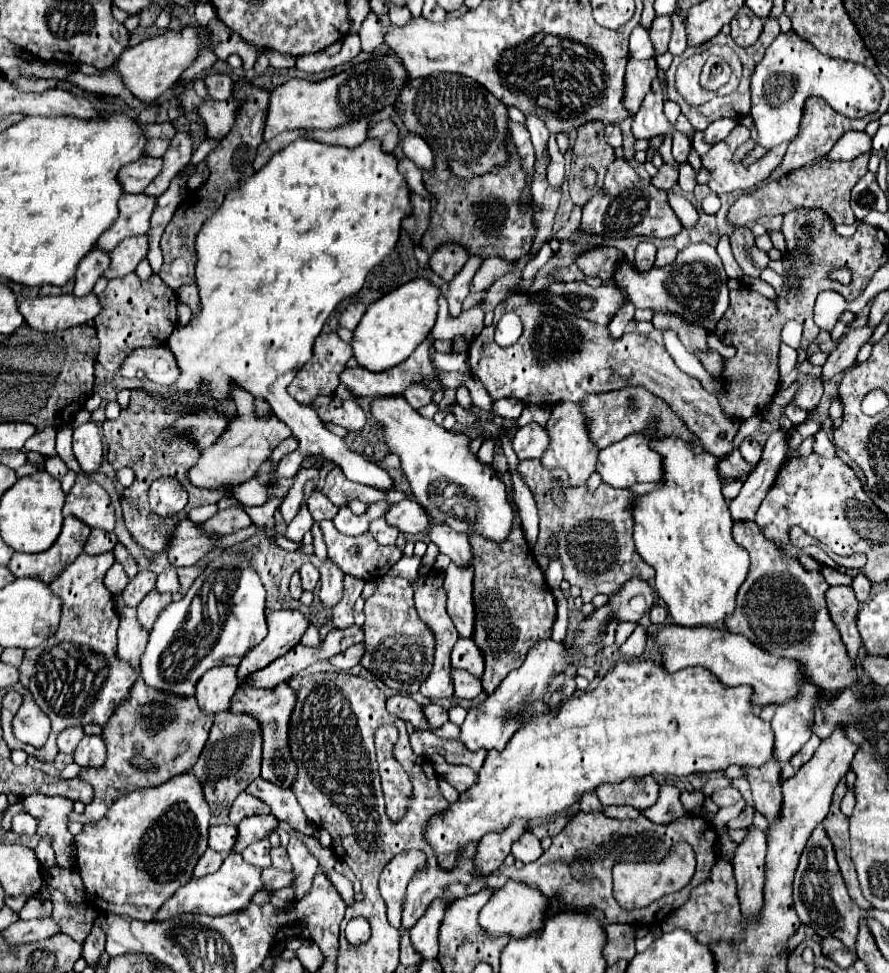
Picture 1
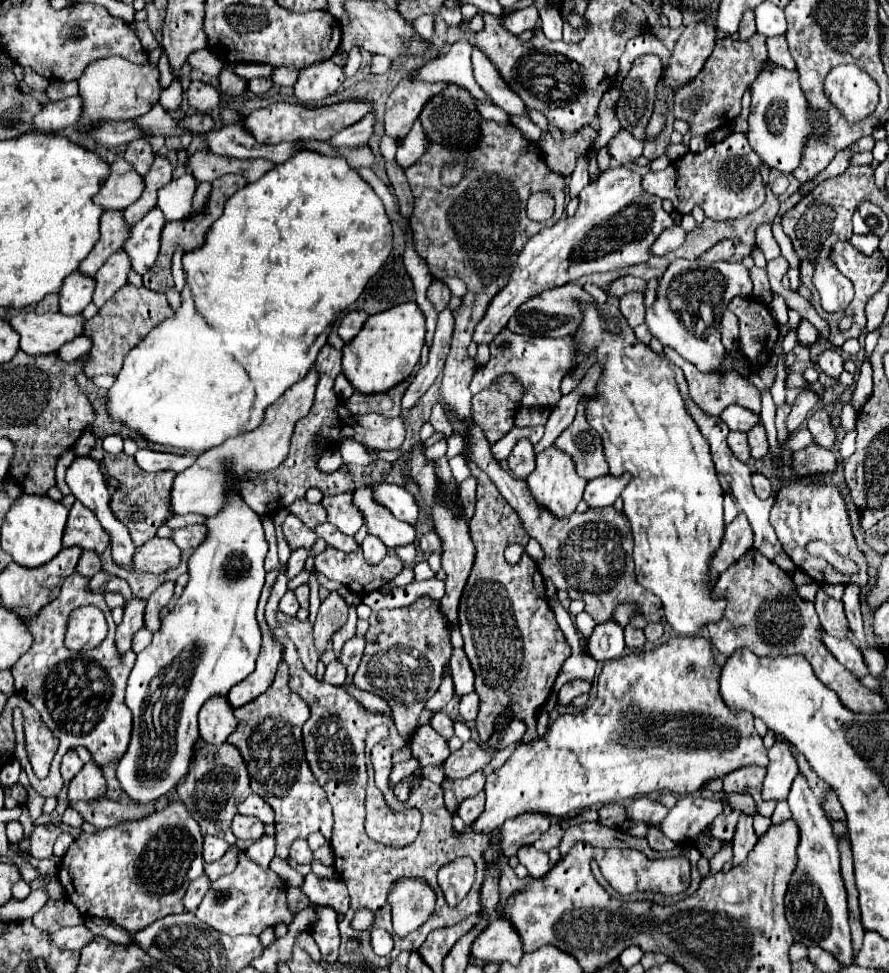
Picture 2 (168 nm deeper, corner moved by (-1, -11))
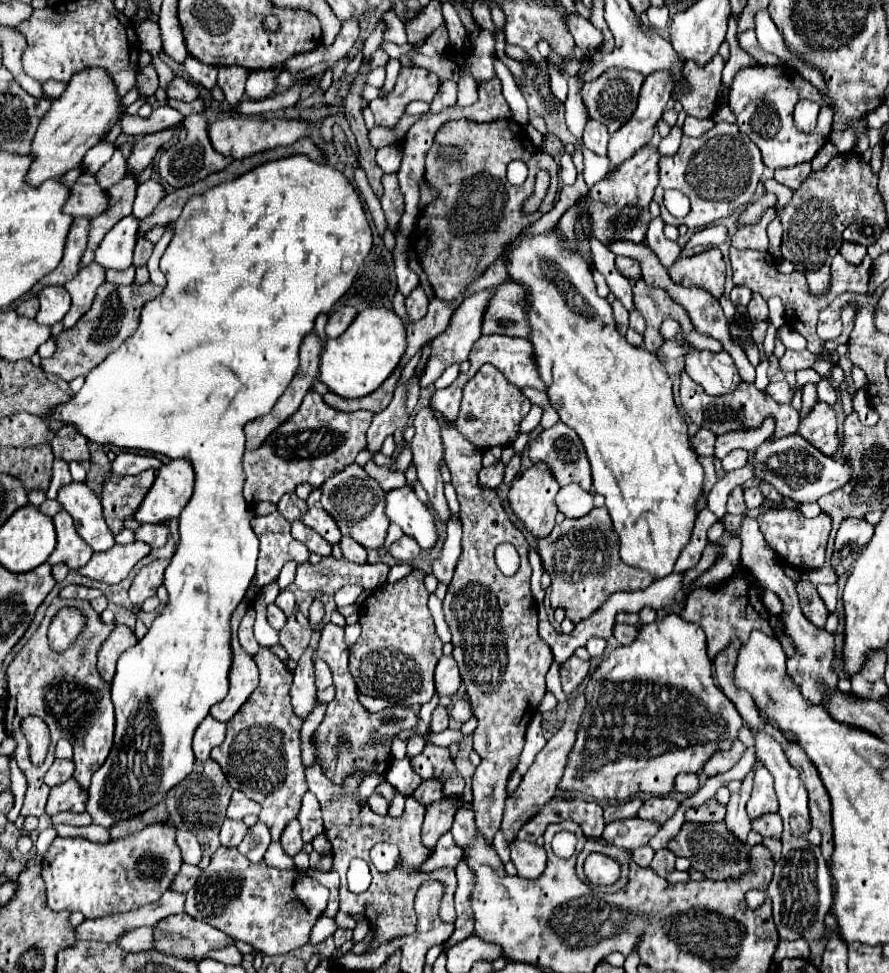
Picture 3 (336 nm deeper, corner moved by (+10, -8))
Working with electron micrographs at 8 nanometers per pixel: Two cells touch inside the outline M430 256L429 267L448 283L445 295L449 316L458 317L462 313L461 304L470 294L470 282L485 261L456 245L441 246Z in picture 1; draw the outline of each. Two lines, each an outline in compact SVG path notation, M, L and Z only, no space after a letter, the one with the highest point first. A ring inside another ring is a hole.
M444 245L430 255L429 267L449 283L469 260L470 254L462 246Z
M470 256L455 278L448 283L448 287L445 288L445 295L450 317L455 318L462 313L461 304L463 304L465 297L470 294L470 282L483 263L485 261L482 260L482 257Z

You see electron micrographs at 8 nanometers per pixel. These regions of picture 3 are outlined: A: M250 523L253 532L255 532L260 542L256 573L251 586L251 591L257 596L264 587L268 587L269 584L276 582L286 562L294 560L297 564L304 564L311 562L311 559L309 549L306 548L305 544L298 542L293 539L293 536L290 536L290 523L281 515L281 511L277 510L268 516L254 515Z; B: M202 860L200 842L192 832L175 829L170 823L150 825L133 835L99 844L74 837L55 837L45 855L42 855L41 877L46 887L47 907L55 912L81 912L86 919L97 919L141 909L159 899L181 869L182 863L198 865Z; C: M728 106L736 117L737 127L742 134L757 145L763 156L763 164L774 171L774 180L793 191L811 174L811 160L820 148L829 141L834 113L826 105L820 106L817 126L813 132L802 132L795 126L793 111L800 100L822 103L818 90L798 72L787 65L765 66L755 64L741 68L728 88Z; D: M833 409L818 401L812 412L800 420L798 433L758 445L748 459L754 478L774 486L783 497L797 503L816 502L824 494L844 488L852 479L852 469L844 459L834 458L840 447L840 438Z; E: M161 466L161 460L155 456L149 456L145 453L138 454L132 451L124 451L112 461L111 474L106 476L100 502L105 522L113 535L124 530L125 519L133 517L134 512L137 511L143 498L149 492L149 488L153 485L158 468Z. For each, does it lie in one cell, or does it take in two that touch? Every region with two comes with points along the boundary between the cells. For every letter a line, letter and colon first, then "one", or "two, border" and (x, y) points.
A: one
B: two, border (176, 829), (174, 840), (180, 851), (182, 862)
C: two, border (809, 163), (805, 161), (791, 167), (779, 167), (775, 170)
D: two, border (797, 433), (802, 435), (819, 451), (833, 457)
E: two, border (157, 469), (150, 467), (135, 475), (111, 474)

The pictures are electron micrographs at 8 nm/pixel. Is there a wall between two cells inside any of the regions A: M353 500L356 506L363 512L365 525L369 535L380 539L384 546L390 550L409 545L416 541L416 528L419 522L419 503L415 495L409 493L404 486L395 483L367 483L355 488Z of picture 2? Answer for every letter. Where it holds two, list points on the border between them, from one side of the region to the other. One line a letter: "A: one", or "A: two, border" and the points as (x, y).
A: two, border (365, 484), (370, 487), (374, 501), (385, 506), (397, 518), (406, 520), (414, 526)

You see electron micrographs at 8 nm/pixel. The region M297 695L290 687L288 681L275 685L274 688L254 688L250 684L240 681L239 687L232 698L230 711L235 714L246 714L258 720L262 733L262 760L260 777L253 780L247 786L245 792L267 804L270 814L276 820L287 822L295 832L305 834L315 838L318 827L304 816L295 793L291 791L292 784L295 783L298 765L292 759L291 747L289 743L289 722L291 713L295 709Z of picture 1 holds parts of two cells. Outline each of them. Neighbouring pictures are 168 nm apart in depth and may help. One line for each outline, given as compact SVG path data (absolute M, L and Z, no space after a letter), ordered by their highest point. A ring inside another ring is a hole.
M240 681L239 687L232 698L230 711L235 714L246 714L258 720L262 733L262 760L260 778L283 789L291 789L295 783L298 765L292 759L289 743L289 722L295 709L297 695L288 681L275 685L274 688L254 688Z
M258 777L244 791L261 800L261 803L267 804L270 814L275 816L276 820L283 820L295 832L315 838L318 827L312 824L307 816L304 816L303 809L301 809L295 793L291 789L280 788Z

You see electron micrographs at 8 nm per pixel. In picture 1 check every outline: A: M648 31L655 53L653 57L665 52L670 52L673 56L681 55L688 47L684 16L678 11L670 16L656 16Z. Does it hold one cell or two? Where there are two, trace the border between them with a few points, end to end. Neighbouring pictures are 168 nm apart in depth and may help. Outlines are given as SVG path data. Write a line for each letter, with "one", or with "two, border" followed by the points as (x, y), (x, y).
A: two, border (670, 16), (671, 32), (667, 44), (668, 51)

